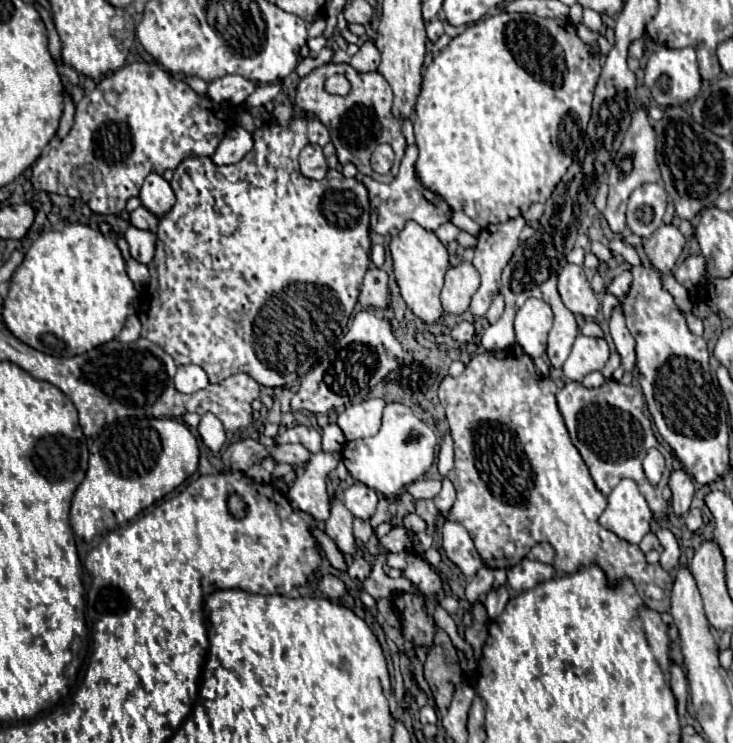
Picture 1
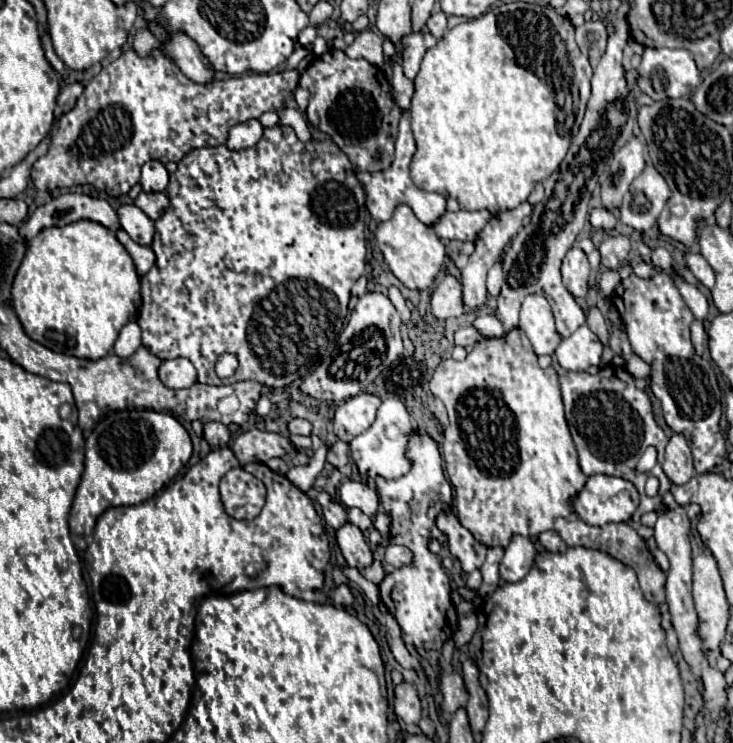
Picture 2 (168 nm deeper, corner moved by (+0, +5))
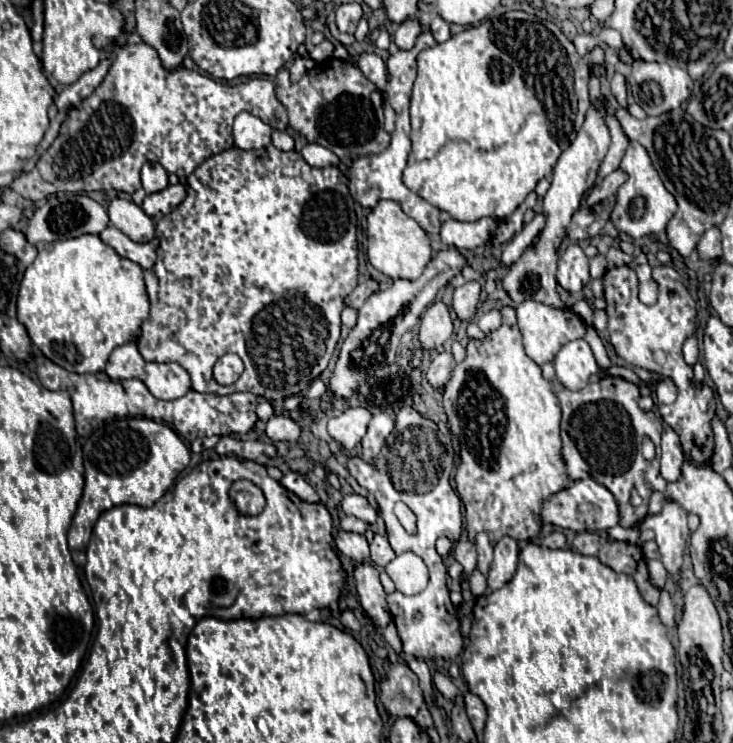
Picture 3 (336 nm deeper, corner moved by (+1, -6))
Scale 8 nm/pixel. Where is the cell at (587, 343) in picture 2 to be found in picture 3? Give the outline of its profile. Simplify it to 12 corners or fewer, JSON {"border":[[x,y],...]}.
{"border":[[584,339],[570,341],[554,359],[558,381],[572,391],[598,373]]}

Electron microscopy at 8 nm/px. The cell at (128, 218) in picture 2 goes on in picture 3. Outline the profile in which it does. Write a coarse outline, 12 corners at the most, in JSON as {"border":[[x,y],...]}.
{"border":[[114,199],[110,223],[136,243],[154,239],[152,219],[132,201]]}

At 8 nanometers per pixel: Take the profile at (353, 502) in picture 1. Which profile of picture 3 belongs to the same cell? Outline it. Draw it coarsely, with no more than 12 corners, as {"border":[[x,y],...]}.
{"border":[[346,495],[342,511],[370,525],[378,519],[366,497]]}

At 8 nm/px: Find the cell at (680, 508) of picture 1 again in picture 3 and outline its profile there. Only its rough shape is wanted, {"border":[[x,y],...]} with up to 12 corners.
{"border":[[662,433],[660,473],[666,481],[682,475],[684,453],[678,435]]}

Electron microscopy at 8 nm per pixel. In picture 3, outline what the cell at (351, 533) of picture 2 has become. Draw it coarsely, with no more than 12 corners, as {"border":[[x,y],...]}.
{"border":[[370,563],[354,565],[358,600],[380,627],[392,621]]}

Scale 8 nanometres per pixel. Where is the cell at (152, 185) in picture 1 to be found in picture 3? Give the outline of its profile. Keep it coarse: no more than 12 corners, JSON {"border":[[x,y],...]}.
{"border":[[160,163],[142,167],[144,191],[168,187],[168,173]]}

